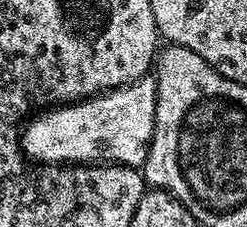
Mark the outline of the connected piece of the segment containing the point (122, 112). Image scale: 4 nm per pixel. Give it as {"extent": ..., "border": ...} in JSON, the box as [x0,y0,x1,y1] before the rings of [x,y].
{"extent":[20,75,156,167],"border":[[[147,75],[131,85],[39,113],[39,117],[31,116],[25,122],[20,133],[22,152],[31,162],[141,167],[146,163],[154,134],[156,83],[153,76]]]}

